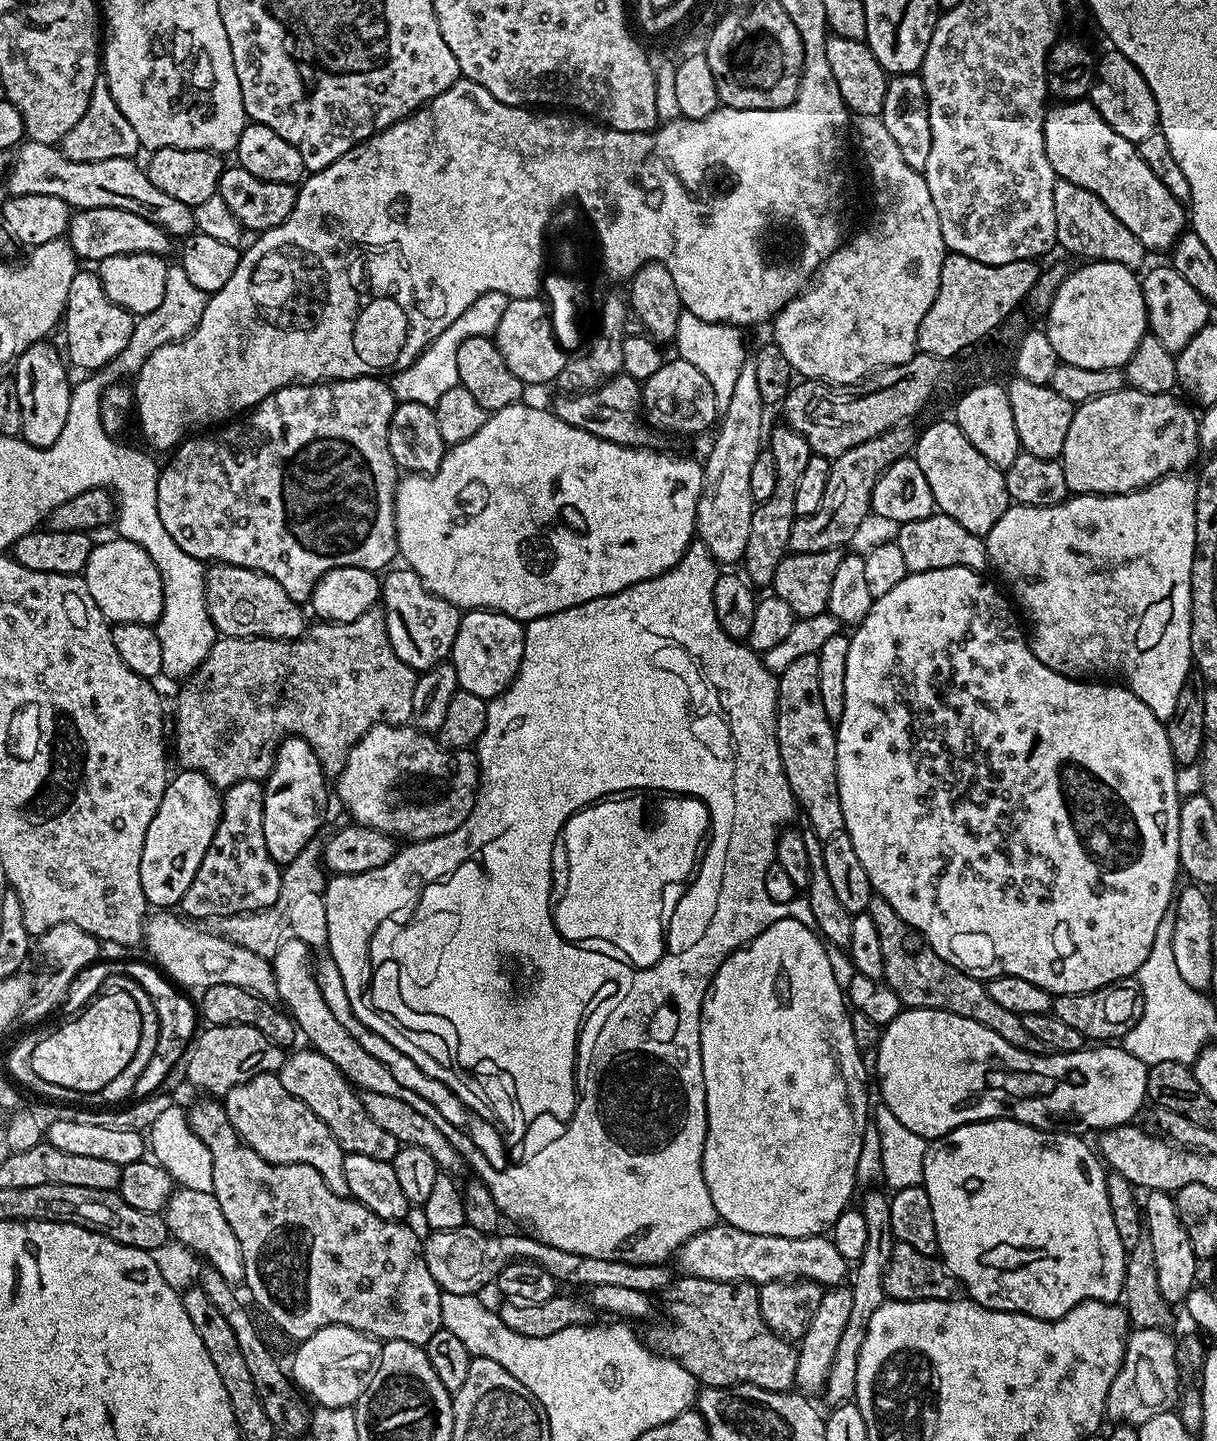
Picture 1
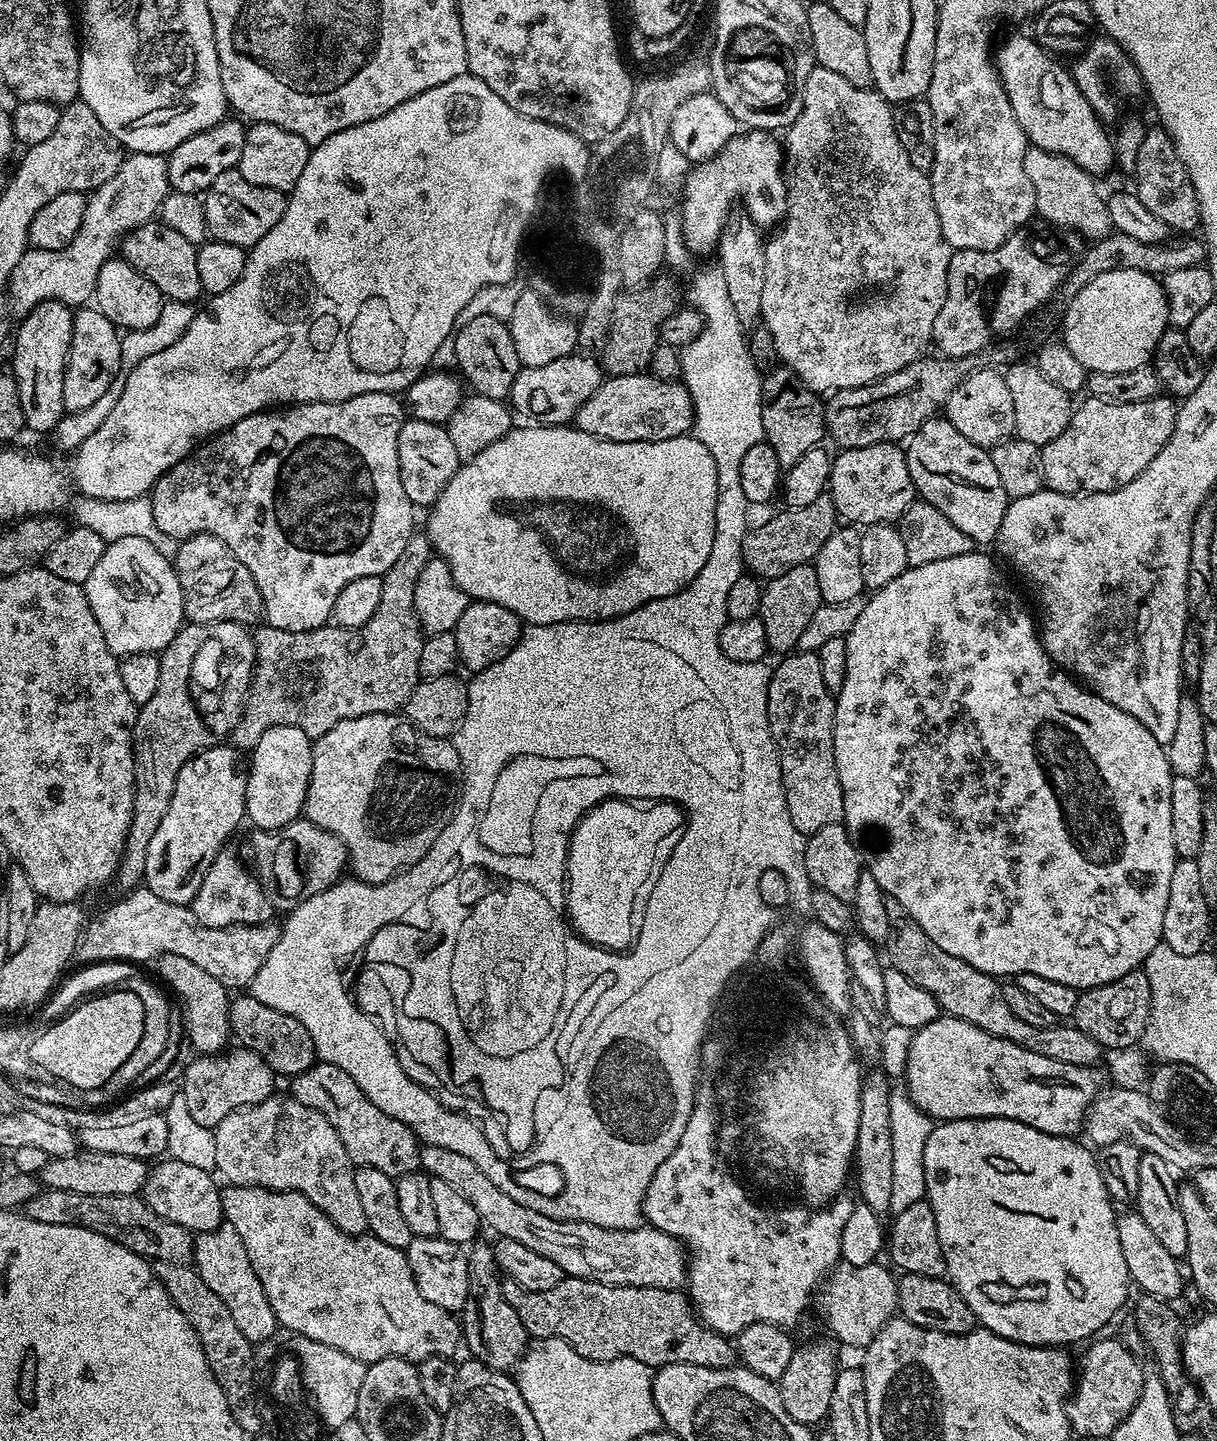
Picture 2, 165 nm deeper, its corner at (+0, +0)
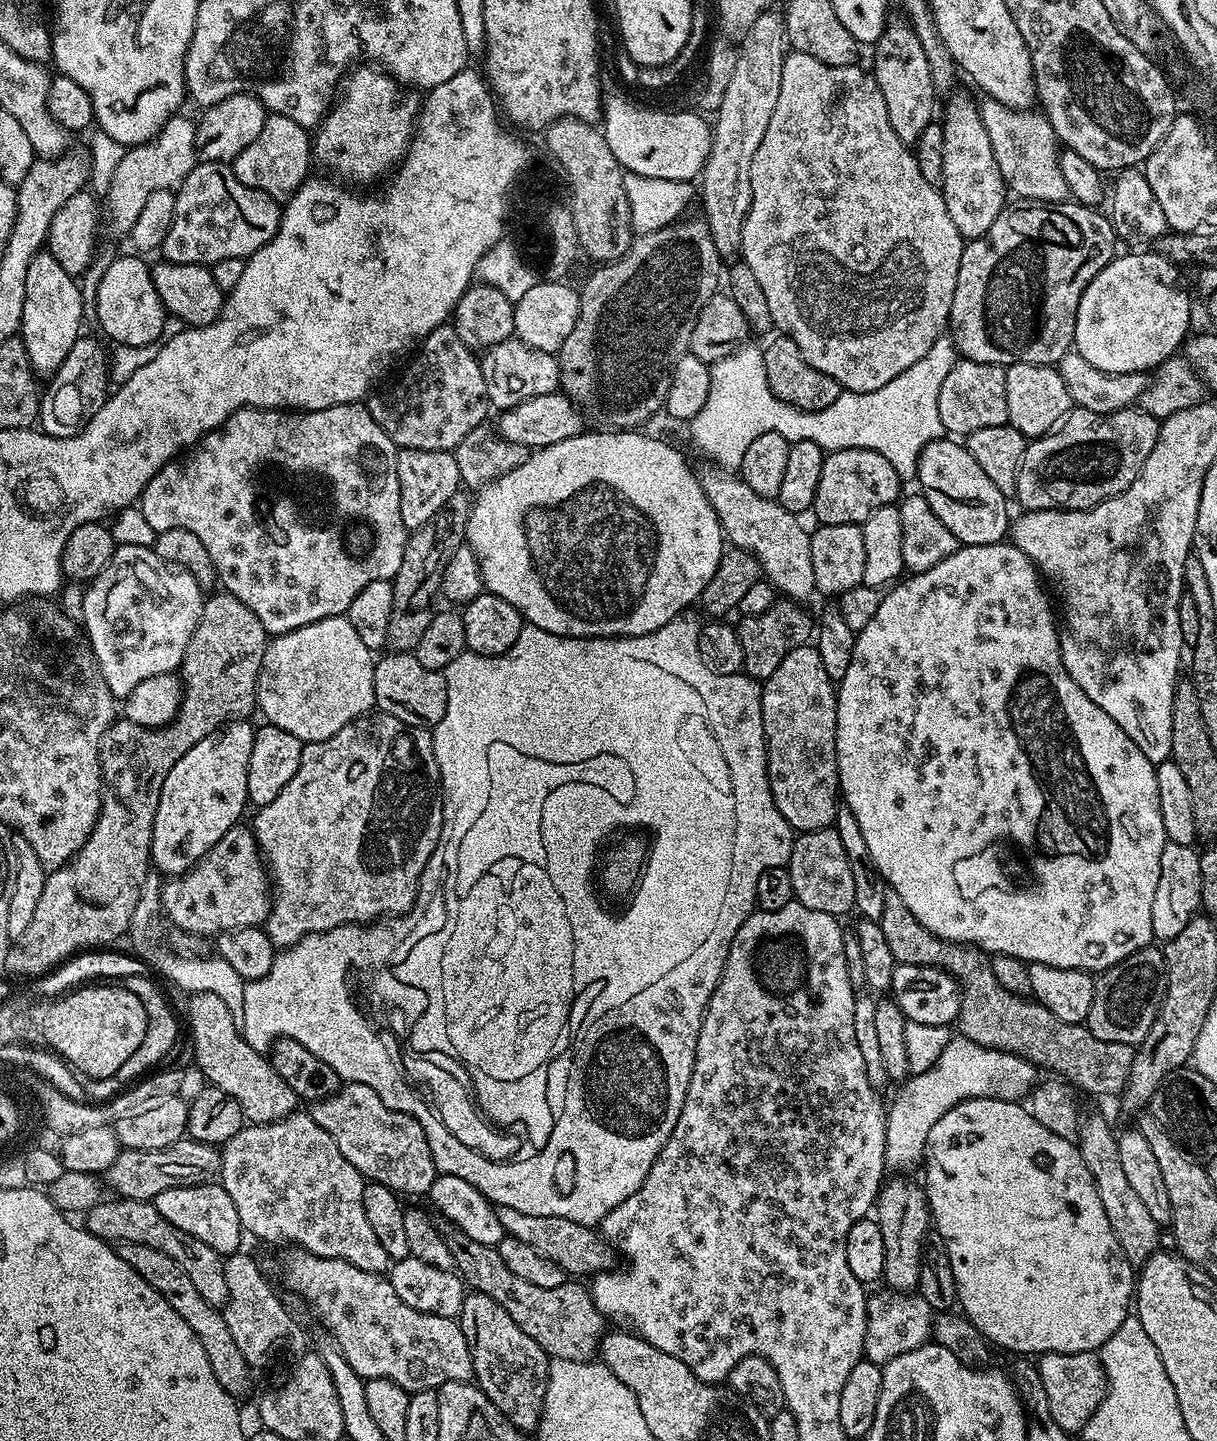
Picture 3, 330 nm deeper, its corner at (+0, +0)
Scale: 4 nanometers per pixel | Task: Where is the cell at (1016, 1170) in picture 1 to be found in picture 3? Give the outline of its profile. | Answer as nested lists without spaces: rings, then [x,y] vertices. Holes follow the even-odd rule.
[[[978,1097],[963,1101],[946,1111],[931,1127],[930,1136],[926,1141],[923,1170],[922,1187],[928,1197],[930,1220],[934,1231],[944,1240],[948,1265],[950,1270],[954,1270],[959,1307],[964,1307],[961,1308],[963,1315],[988,1339],[989,1345],[996,1347],[997,1344],[1008,1352],[1016,1352],[1012,1354],[1096,1352],[1108,1341],[1110,1334],[1114,1334],[1114,1330],[1122,1326],[1134,1304],[1134,1267],[1123,1254],[1122,1246],[1118,1244],[1118,1239],[1111,1230],[1095,1180],[1083,1162],[1079,1147],[1073,1141],[1046,1130],[1042,1122],[1034,1122],[1034,1118],[1030,1118],[1030,1114],[1024,1109],[1023,1103]]]

